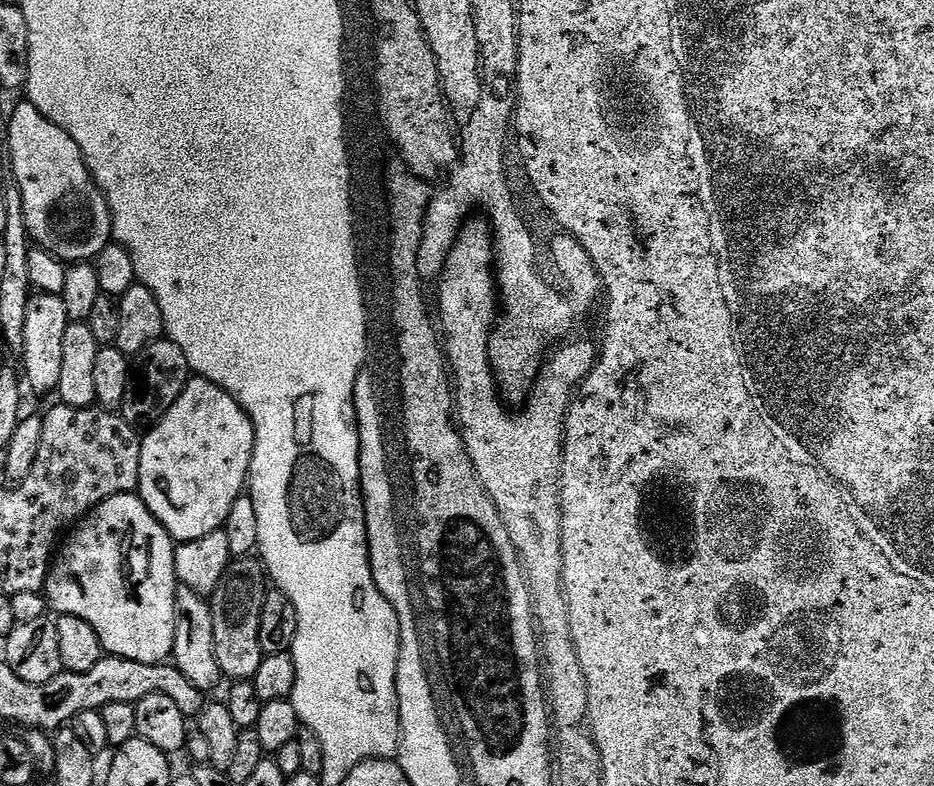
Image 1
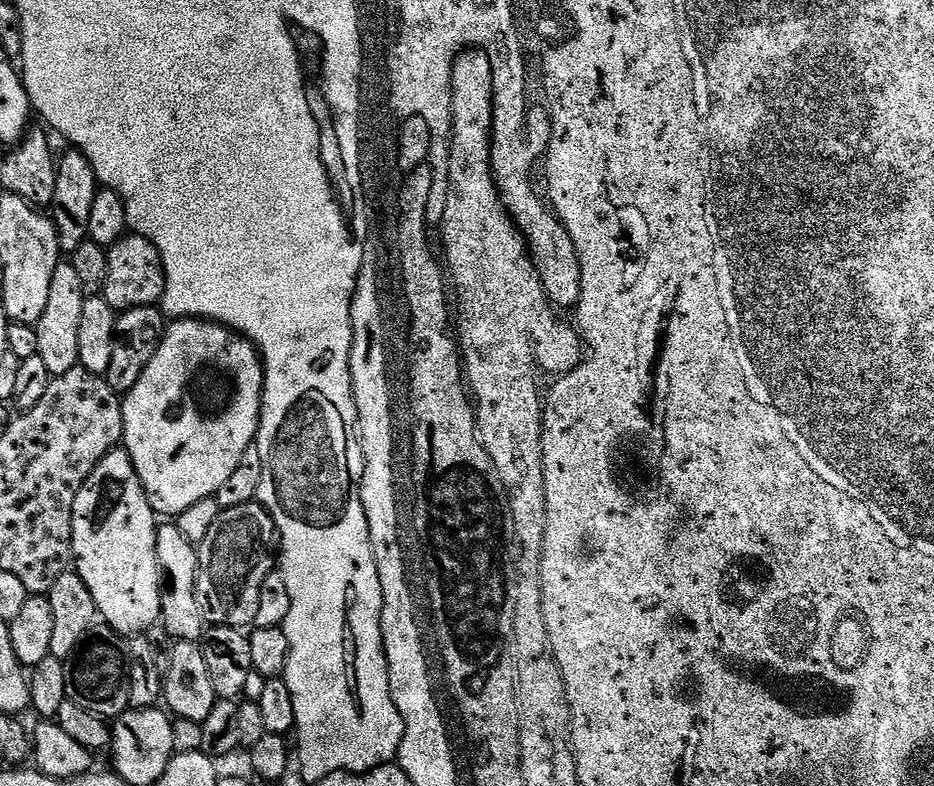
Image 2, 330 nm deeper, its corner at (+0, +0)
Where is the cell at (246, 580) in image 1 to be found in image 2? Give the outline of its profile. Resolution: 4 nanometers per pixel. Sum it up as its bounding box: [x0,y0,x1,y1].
[196,502,278,630]

